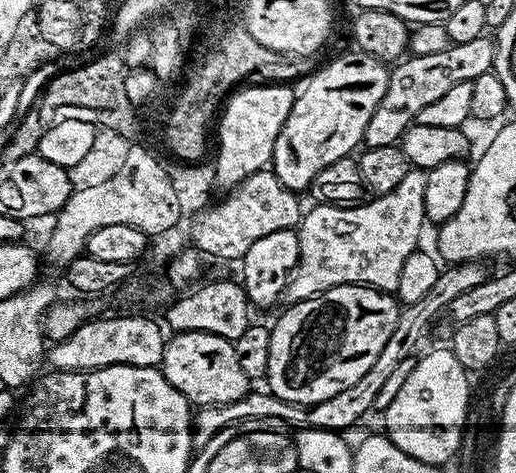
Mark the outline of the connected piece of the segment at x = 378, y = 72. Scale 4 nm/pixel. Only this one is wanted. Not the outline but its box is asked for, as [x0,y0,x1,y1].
[270,49,389,192]

